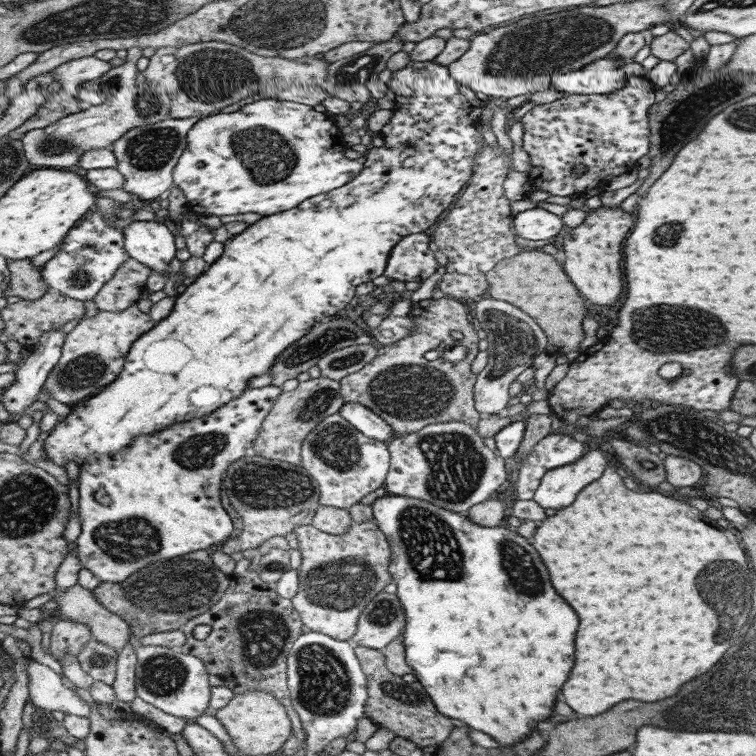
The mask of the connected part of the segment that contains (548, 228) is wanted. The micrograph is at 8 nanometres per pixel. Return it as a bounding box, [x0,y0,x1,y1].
[512,207,565,241]

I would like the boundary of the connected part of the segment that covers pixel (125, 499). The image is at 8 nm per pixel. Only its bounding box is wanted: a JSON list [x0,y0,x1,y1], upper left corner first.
[75,384,280,584]

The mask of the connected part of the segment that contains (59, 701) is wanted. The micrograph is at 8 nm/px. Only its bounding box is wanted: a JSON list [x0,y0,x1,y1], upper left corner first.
[25,659,91,718]

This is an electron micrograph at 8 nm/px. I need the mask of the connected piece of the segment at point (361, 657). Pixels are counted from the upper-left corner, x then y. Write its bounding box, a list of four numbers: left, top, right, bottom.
[353,646,453,748]

